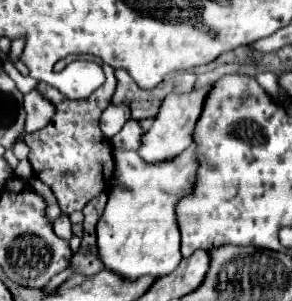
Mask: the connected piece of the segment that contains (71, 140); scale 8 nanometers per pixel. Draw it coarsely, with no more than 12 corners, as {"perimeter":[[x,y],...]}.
{"perimeter":[[42,81],[56,113],[28,133],[34,175],[64,213],[110,187],[112,145],[98,119],[116,89],[68,99]]}

